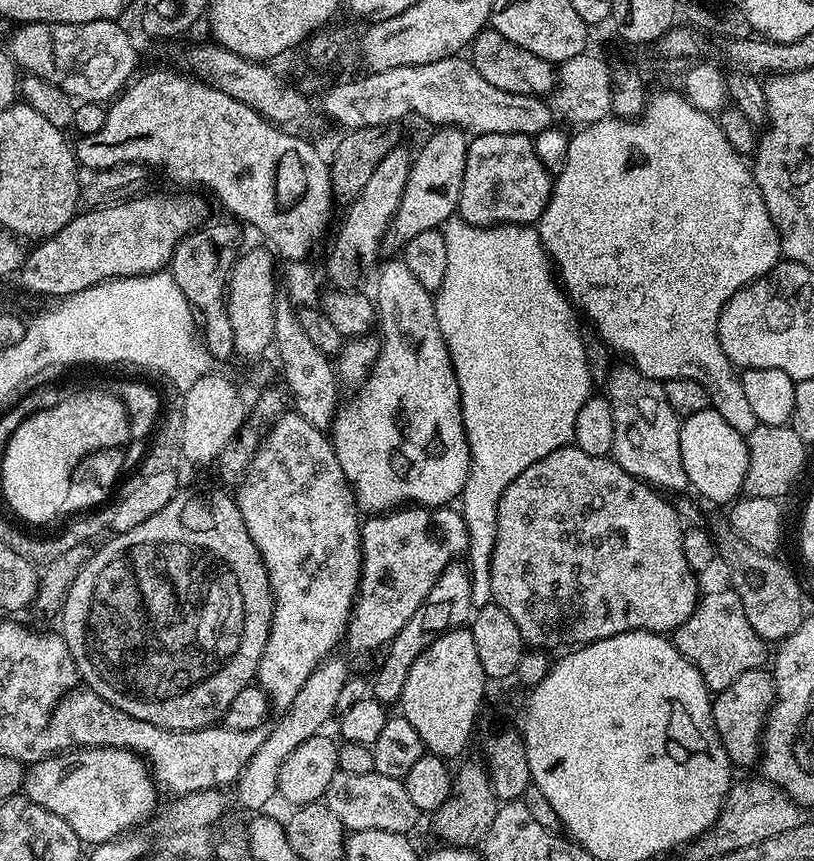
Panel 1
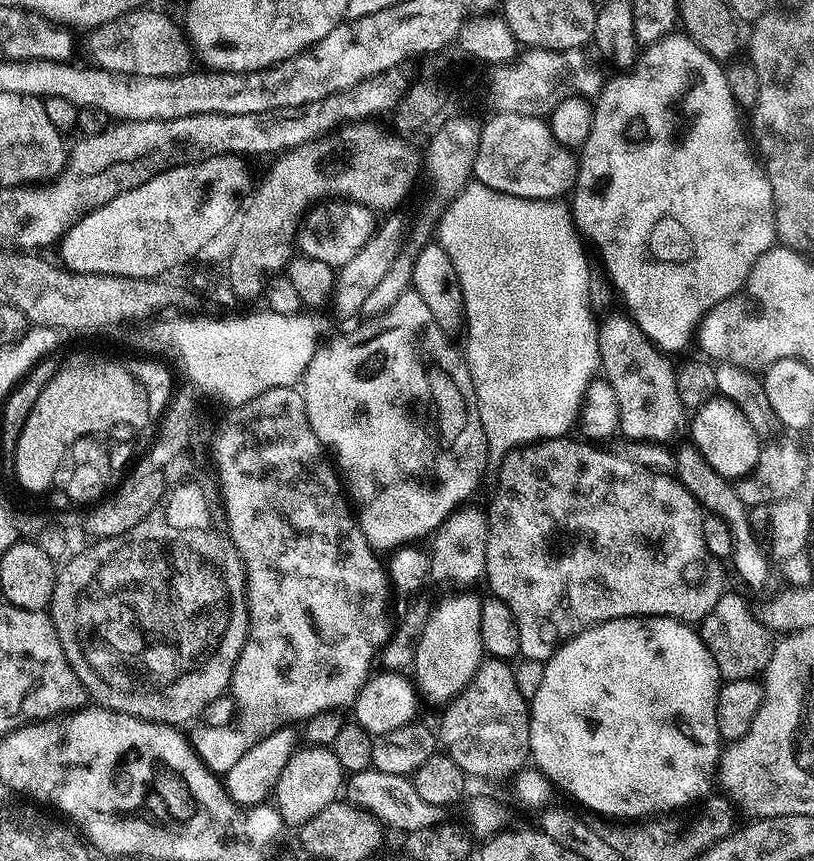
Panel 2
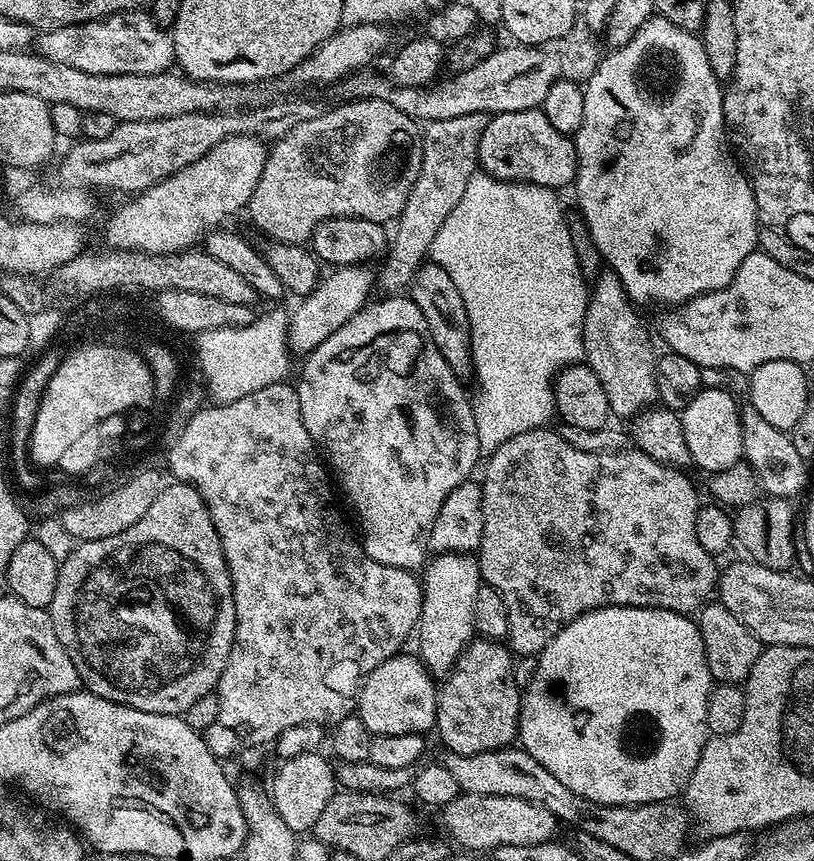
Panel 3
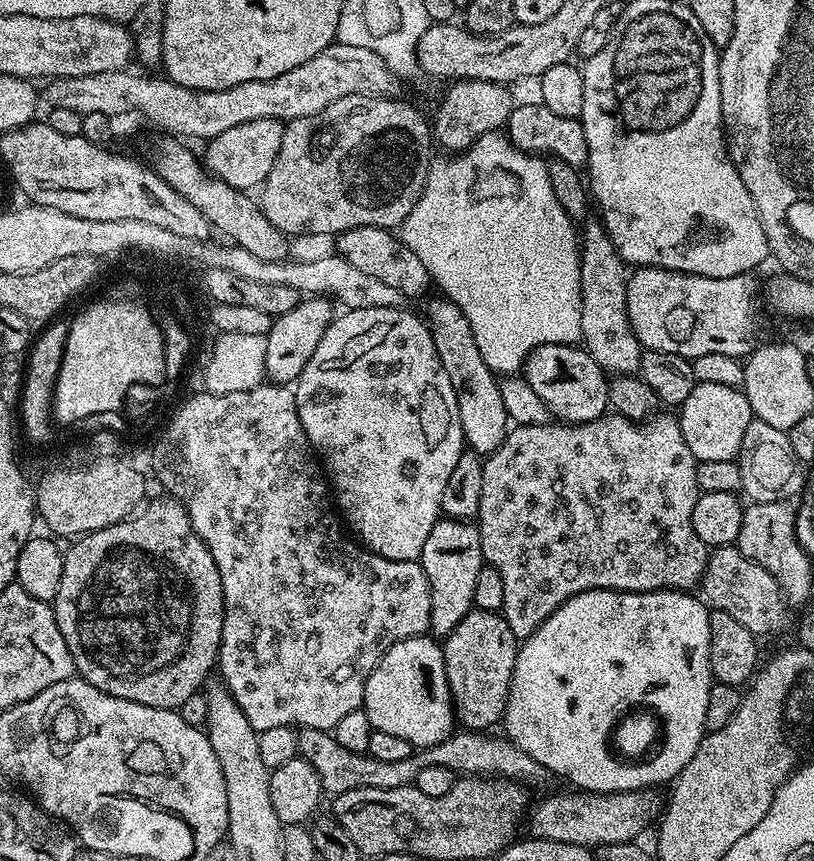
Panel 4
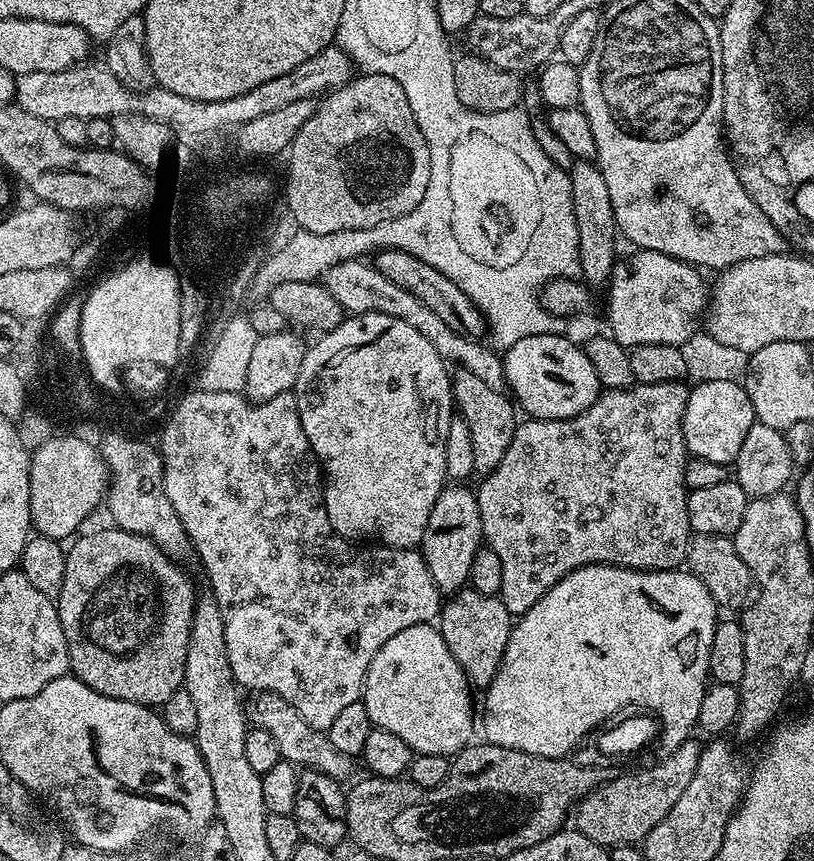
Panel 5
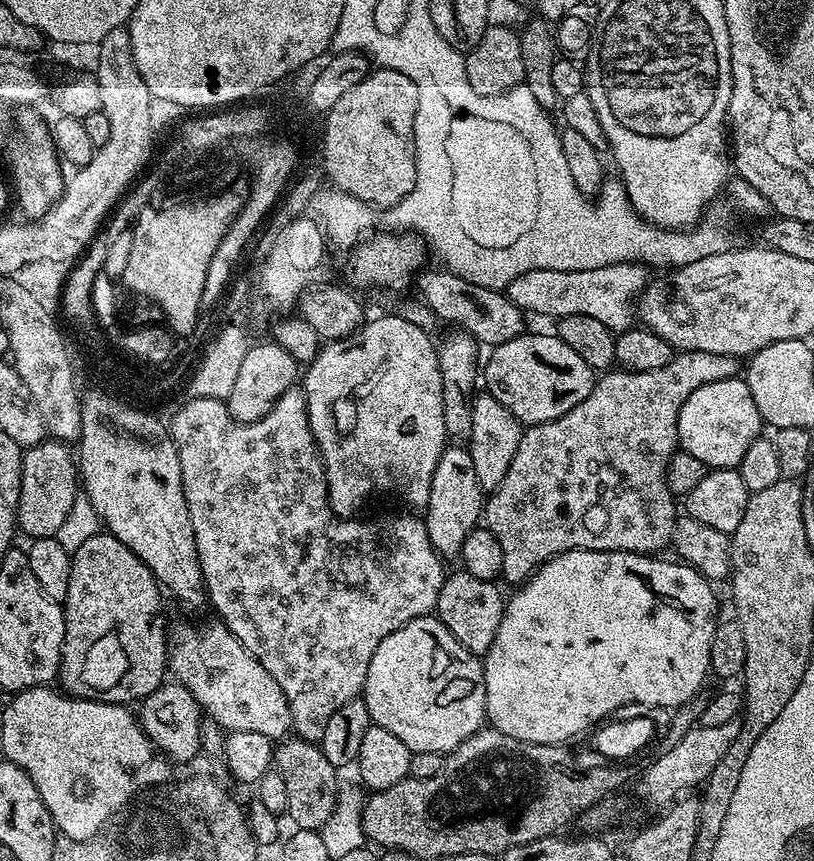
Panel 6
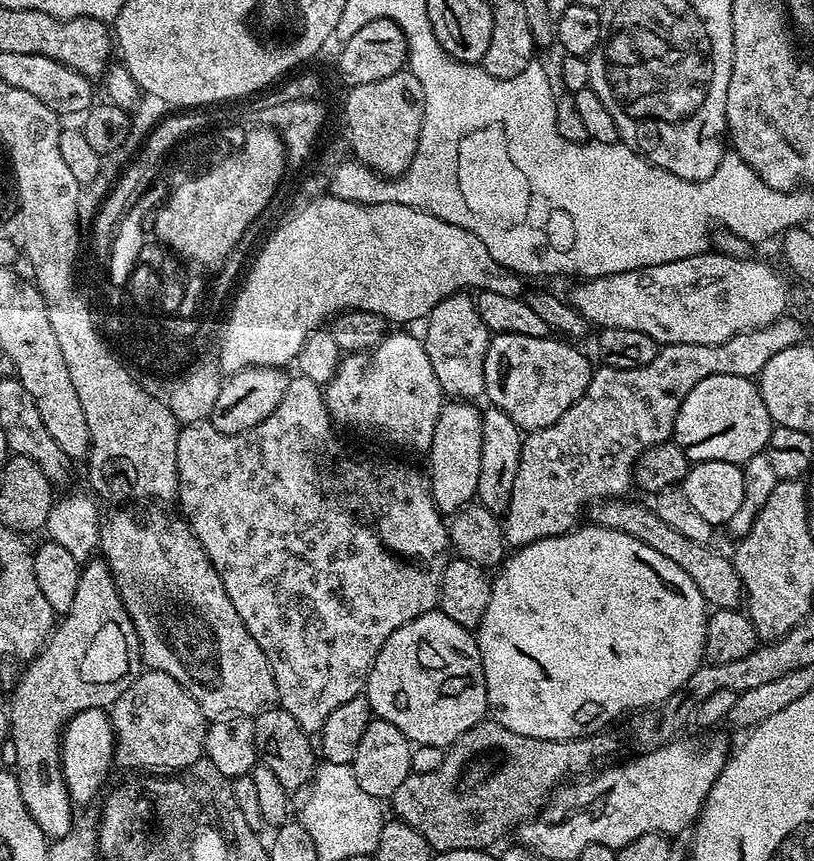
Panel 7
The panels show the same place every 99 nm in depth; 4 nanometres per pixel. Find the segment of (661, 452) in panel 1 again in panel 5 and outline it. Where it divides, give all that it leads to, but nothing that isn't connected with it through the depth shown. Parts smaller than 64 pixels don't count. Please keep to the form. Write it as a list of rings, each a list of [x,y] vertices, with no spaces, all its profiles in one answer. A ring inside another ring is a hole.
[[[576,160],[568,174],[570,182],[570,198],[574,206],[574,222],[578,226],[578,248],[580,250],[580,271],[583,283],[589,286],[607,285],[612,276],[612,267],[616,264],[616,240],[618,241],[618,229],[614,218],[614,206],[610,206],[610,189],[606,186],[606,178],[602,178],[599,167],[590,160]]]

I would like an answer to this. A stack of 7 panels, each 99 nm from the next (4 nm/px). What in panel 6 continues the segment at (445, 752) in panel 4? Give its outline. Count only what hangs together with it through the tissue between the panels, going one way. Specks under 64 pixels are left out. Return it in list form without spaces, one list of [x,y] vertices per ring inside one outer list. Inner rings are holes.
[[[212,618],[209,624],[176,624],[170,628],[170,643],[168,646],[168,662],[172,672],[179,683],[194,694],[200,703],[201,709],[206,713],[207,719],[220,725],[228,732],[238,730],[251,730],[253,734],[266,734],[273,742],[279,742],[293,731],[292,715],[286,694],[282,694],[282,686],[270,678],[266,666],[234,638],[234,634],[219,619]]]

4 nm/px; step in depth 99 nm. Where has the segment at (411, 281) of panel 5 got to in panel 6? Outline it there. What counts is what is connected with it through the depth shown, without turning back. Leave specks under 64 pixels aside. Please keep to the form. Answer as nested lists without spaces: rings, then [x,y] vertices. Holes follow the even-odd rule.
[[[424,270],[419,273],[415,277],[414,280],[414,288],[417,288],[420,293],[418,293],[419,299],[422,300],[426,307],[429,308],[430,311],[436,316],[437,321],[444,322],[446,320],[448,323],[452,324],[450,326],[455,326],[461,332],[468,332],[472,335],[472,339],[476,341],[477,345],[484,346],[484,344],[488,344],[487,346],[495,346],[497,344],[501,344],[502,342],[510,342],[510,338],[518,338],[525,331],[524,324],[520,319],[522,319],[522,313],[518,306],[514,306],[514,302],[511,300],[508,295],[506,295],[503,291],[487,288],[486,286],[478,286],[474,282],[470,282],[466,278],[462,278],[457,274],[457,272],[450,272],[447,270],[439,270],[440,272],[428,272],[429,270]]]

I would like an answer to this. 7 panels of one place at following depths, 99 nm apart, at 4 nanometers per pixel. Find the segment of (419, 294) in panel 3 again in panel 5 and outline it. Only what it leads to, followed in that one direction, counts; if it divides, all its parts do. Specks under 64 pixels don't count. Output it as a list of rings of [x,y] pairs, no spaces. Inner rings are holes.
[[[457,367],[451,373],[451,378],[455,411],[470,426],[470,442],[474,442],[474,473],[480,478],[489,476],[494,466],[502,462],[506,450],[510,447],[510,438],[514,438],[518,423],[517,409],[504,392],[490,390],[477,375],[470,374],[464,368]]]

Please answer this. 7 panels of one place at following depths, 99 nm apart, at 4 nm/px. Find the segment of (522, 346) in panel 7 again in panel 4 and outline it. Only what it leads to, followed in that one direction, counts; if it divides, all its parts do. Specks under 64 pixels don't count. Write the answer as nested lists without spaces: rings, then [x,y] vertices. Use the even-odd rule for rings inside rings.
[[[576,344],[538,346],[525,360],[522,376],[557,421],[585,424],[591,420],[599,420],[609,411],[609,377],[583,346]]]

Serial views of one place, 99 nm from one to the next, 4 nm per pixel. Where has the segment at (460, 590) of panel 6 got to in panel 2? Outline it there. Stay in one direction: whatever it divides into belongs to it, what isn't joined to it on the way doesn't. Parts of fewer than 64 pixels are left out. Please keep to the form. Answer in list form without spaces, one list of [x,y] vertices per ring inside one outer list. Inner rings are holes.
[[[481,660],[474,678],[463,691],[456,696],[451,704],[443,709],[444,718],[438,727],[438,740],[443,751],[464,772],[465,777],[477,776],[480,780],[504,780],[515,777],[516,773],[529,763],[532,751],[530,750],[530,711],[529,701],[518,690],[518,682],[513,665],[506,660]]]

